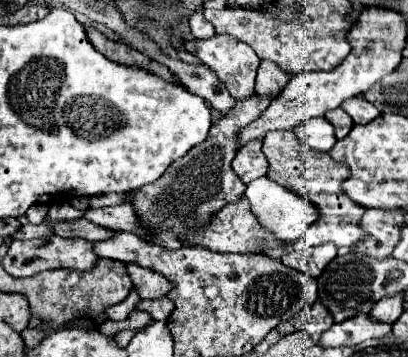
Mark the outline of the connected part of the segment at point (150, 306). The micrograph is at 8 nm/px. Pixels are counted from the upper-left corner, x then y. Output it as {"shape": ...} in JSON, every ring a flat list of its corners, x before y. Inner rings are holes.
{"shape":[[170,298,140,300,140,302,136,304,136,310,144,310,144,312,148,312,148,314,152,316,152,320,154,320,154,322,158,322,158,320,166,322,166,320,168,320,168,316,170,316,170,314,172,314,172,310,174,310,174,302,172,302]]}

